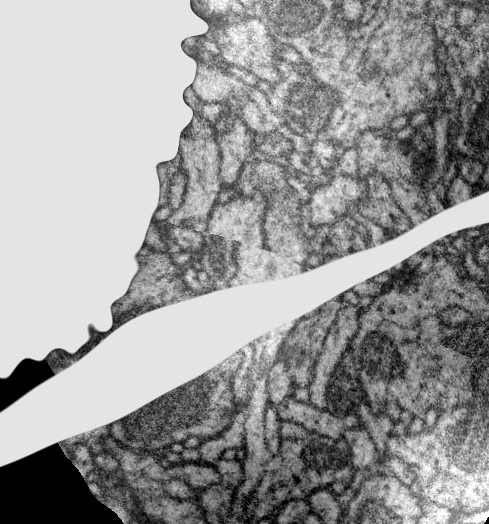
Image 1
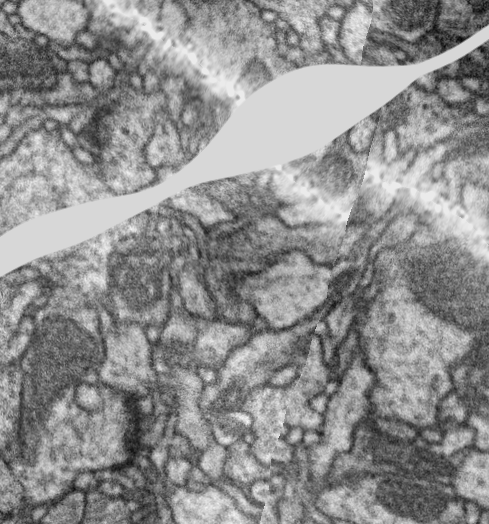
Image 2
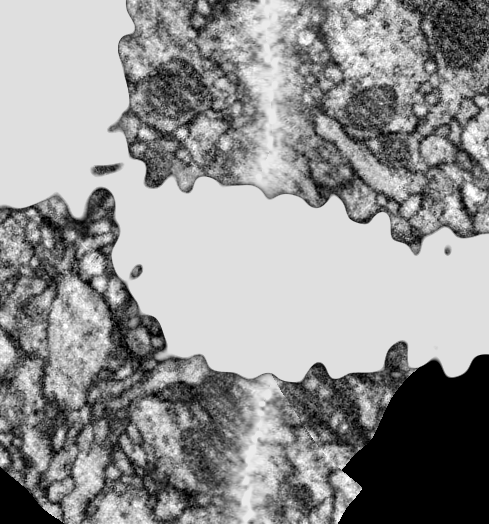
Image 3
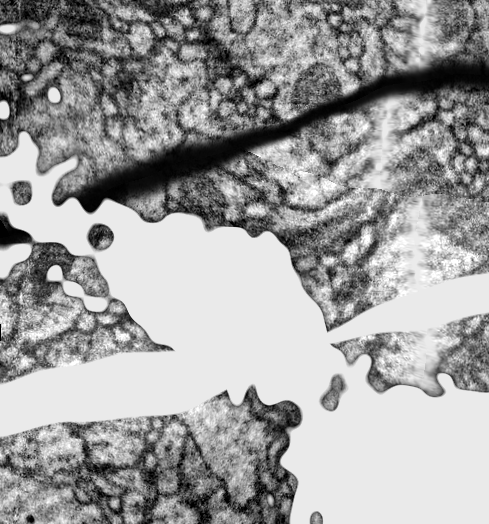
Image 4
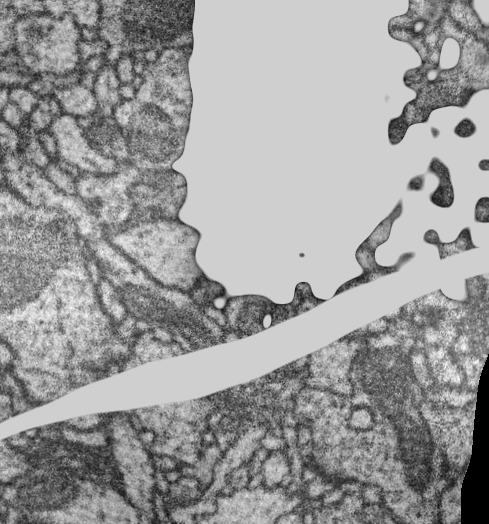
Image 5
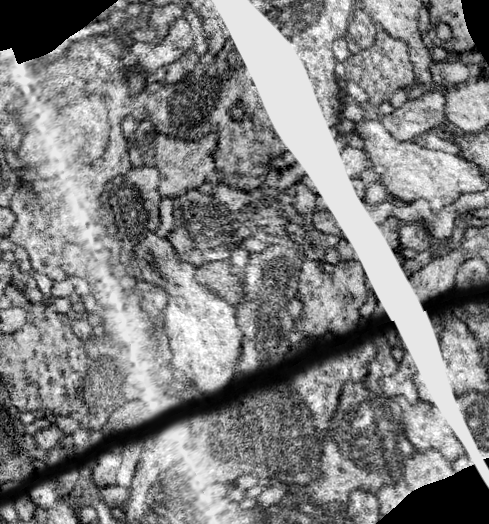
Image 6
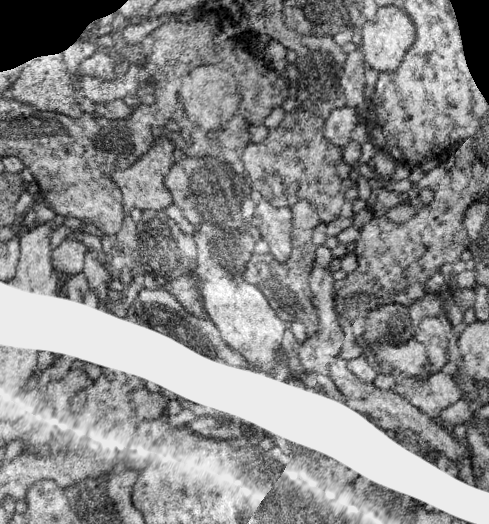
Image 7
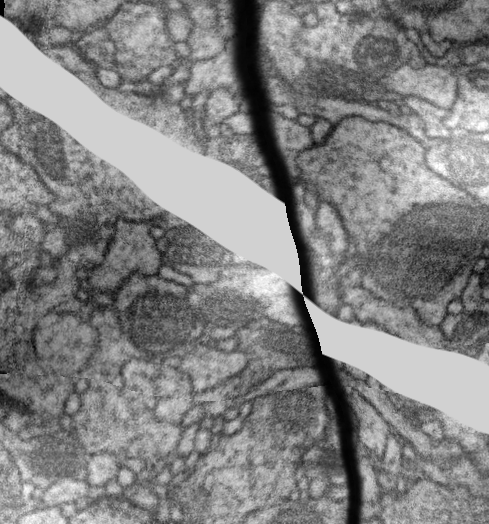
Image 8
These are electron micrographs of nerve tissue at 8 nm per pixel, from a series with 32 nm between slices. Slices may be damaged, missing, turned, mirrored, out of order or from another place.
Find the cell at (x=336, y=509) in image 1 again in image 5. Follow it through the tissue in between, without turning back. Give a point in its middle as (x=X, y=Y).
(x=21, y=101)

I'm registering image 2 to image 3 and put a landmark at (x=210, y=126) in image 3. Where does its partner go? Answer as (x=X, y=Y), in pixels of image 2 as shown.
(x=190, y=273)

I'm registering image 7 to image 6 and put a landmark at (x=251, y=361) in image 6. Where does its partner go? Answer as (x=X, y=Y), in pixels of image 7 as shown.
(x=229, y=358)

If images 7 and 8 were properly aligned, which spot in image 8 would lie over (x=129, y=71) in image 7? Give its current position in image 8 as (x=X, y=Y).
(x=14, y=269)

